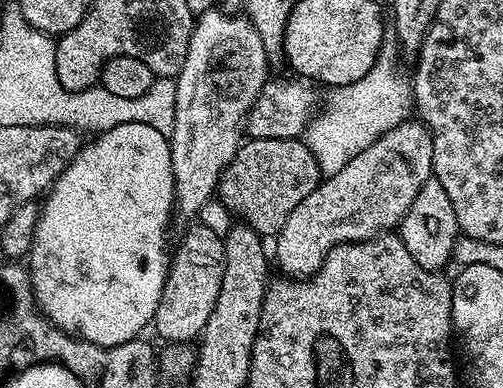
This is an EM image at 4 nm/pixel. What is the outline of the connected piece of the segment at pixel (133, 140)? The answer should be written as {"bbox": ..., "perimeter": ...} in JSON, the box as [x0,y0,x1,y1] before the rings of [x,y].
{"bbox":[26,123,176,349],"perimeter":[[[122,123],[122,127],[114,127],[110,131],[93,136],[89,141],[92,141],[89,145],[88,142],[81,144],[80,153],[69,163],[66,171],[62,171],[60,178],[53,183],[43,198],[38,227],[32,240],[32,249],[26,258],[26,268],[32,279],[32,291],[36,295],[37,306],[53,325],[58,326],[64,333],[79,337],[81,341],[89,341],[109,349],[127,341],[137,340],[143,334],[140,332],[152,325],[152,316],[158,307],[158,299],[162,299],[170,264],[168,220],[174,217],[176,204],[172,147],[165,133],[154,131],[154,127],[146,127],[146,123]]]}

